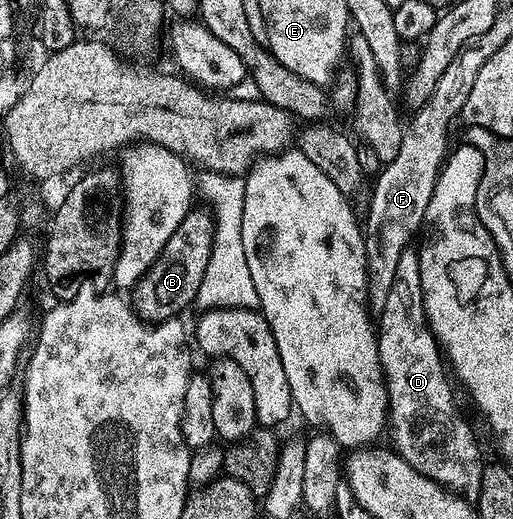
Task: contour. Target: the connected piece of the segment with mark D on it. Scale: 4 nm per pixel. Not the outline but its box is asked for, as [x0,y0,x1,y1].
[375,303,483,497]

